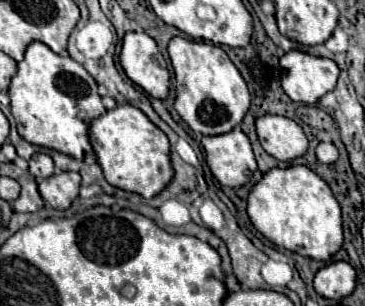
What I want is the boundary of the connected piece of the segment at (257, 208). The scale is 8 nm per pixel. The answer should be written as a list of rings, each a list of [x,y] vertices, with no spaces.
[[[309,167],[271,169],[251,189],[247,213],[253,227],[277,247],[289,249],[315,261],[329,261],[343,245],[343,219],[329,185]]]

